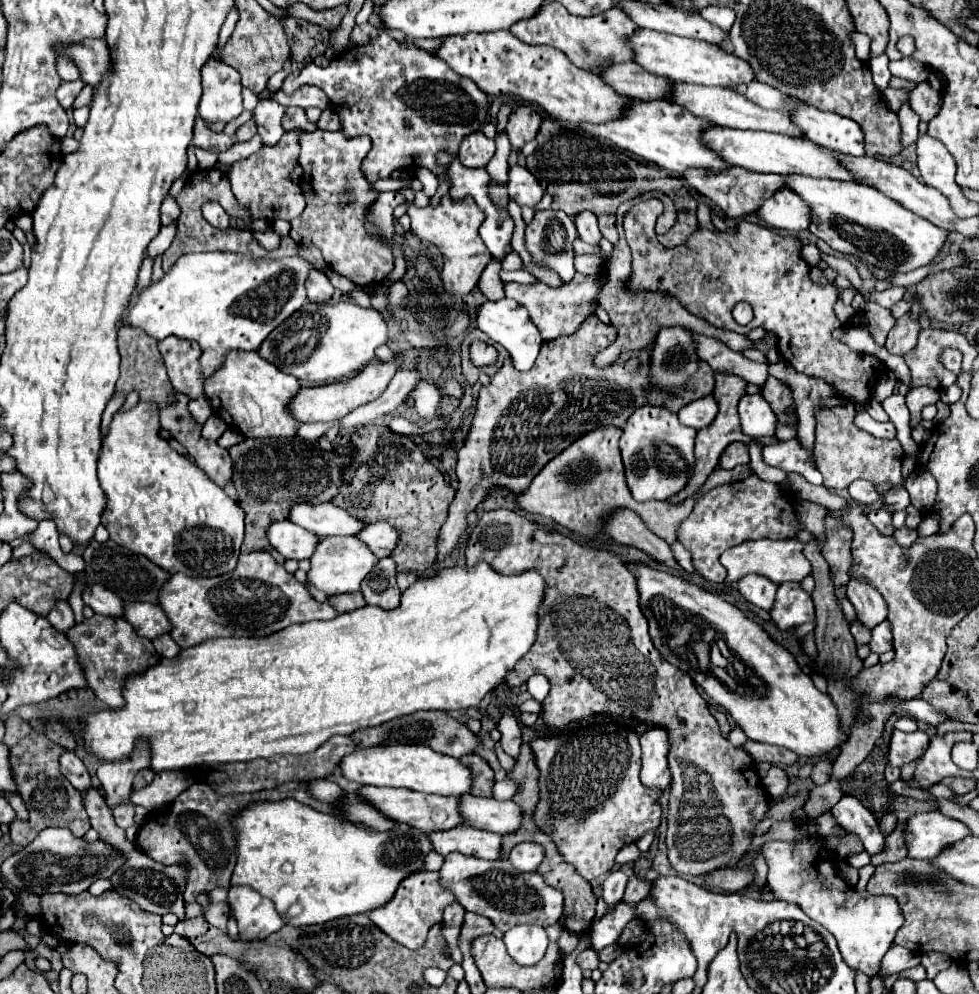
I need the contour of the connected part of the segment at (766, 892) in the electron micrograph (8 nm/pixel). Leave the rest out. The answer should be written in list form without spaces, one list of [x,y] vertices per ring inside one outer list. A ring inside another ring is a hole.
[[[799,837],[793,841],[767,841],[761,847],[763,857],[769,865],[767,885],[761,891],[763,901],[787,901],[799,905],[813,921],[821,923],[837,939],[839,951],[845,963],[865,975],[873,977],[879,973],[881,959],[893,945],[895,933],[903,925],[903,911],[891,895],[859,893],[855,887],[845,883],[827,853],[825,837]]]

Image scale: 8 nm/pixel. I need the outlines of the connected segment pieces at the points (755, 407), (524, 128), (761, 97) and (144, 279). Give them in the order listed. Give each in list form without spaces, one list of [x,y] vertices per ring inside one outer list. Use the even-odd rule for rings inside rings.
[[[761,393],[745,395],[739,401],[739,419],[741,419],[741,431],[753,439],[775,435],[777,419],[769,403],[761,397]]]
[[[519,105],[517,109],[511,111],[509,123],[507,123],[507,135],[509,135],[513,151],[521,151],[521,147],[527,141],[535,139],[541,121],[543,117],[529,105]]]
[[[751,81],[747,85],[737,85],[733,89],[737,89],[745,97],[749,97],[753,103],[757,103],[757,105],[761,105],[765,109],[779,109],[785,103],[783,101],[785,95],[781,91],[777,91],[777,89],[769,87],[769,85],[763,85],[759,81]]]
[[[145,257],[143,265],[141,265],[141,271],[139,271],[139,281],[137,281],[137,289],[145,289],[149,283],[151,283],[151,269],[153,269],[153,261],[149,257]]]

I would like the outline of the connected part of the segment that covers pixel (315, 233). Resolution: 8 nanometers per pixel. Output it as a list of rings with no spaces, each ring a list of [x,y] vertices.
[[[341,131],[303,133],[299,153],[299,165],[303,167],[303,177],[299,181],[307,207],[291,221],[291,239],[299,245],[317,245],[325,257],[325,263],[333,271],[351,279],[357,285],[381,283],[393,271],[393,253],[385,241],[371,237],[365,229],[365,213],[371,201],[379,197],[379,191],[363,177],[361,163],[371,149],[369,137],[343,137]]]

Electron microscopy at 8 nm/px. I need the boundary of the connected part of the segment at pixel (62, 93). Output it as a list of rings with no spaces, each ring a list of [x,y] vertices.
[[[81,79],[69,81],[69,83],[65,81],[65,83],[59,85],[55,97],[57,97],[59,105],[63,105],[63,109],[71,109],[71,107],[73,107],[73,101],[75,101],[75,97],[77,97],[77,93],[79,93],[81,89],[83,89],[83,81],[81,81]]]

